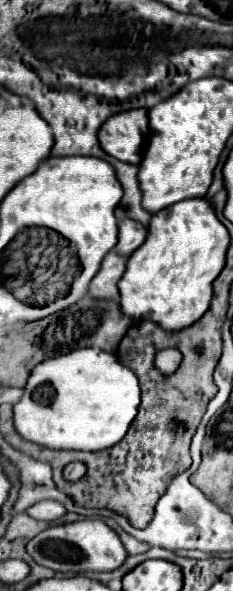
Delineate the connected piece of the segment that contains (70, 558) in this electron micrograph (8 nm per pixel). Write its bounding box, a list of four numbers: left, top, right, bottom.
[27,520,127,572]

